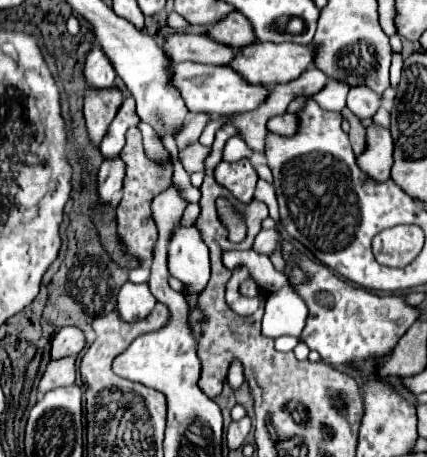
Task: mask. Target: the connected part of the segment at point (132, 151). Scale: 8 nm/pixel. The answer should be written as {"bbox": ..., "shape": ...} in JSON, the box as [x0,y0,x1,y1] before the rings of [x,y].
{"bbox":[117,128,173,262],"shape":[[[129,128],[125,138],[127,138],[127,144],[121,150],[121,158],[127,166],[127,172],[125,172],[125,180],[123,180],[123,198],[117,206],[117,236],[123,244],[125,254],[137,258],[139,262],[149,262],[153,246],[159,236],[155,220],[151,220],[151,198],[155,198],[155,194],[161,194],[163,190],[167,190],[171,186],[173,166],[171,164],[157,166],[153,160],[149,160],[145,156],[139,128]]]}

